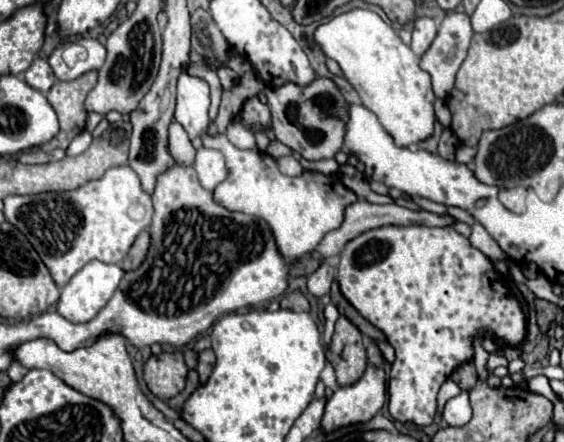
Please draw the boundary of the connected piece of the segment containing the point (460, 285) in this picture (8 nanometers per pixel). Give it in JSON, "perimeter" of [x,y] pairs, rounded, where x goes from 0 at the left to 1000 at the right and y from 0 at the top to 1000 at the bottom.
{"perimeter":[[[677,511],[624,538],[603,570],[596,615],[613,679],[667,742],[674,742],[702,792],[702,814],[688,860],[688,928],[699,950],[734,955],[741,964],[766,959],[773,941],[773,891],[787,855],[801,837],[840,805],[837,760],[869,747],[883,769],[922,783],[933,760],[933,719],[918,679],[879,629],[879,611],[851,566],[833,557],[830,538],[801,511]]]}

